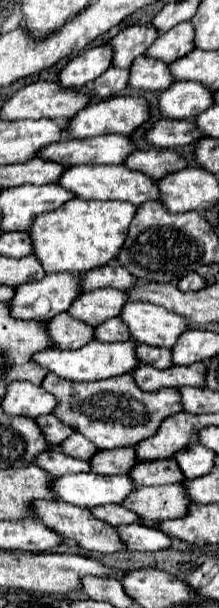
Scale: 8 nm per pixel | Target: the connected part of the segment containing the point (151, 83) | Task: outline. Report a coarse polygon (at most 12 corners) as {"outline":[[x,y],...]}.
{"outline":[[138,56],[128,86],[142,92],[168,88],[168,64]]}

